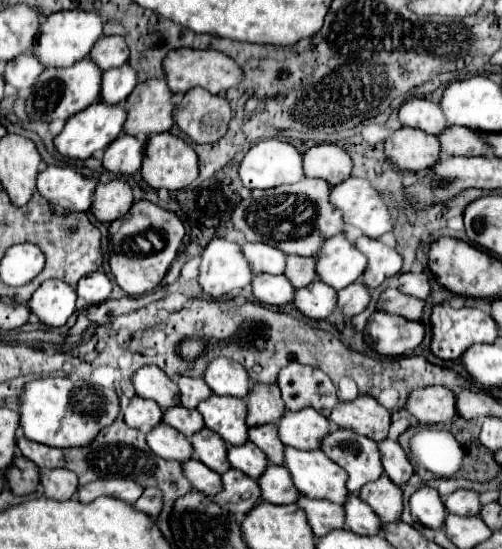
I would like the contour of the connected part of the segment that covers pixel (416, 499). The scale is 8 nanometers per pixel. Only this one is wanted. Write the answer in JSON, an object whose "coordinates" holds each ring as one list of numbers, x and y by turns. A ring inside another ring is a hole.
{"coordinates":[[419,487,409,499,409,507,411,507,413,519,423,523,425,527,431,527,431,529,443,527,443,519,447,513,445,513,443,501,439,499,439,493,433,487]]}

